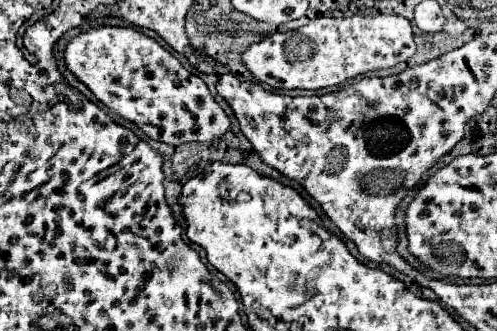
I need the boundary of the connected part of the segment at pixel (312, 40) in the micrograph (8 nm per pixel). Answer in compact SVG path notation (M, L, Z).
M352 16L352 18L314 18L310 20L310 24L298 28L298 30L290 30L286 34L276 32L270 38L252 44L244 54L242 60L248 66L248 70L262 82L268 84L270 88L276 90L320 90L320 88L328 88L328 86L338 86L344 84L346 80L370 72L370 70L378 70L378 68L390 68L396 66L400 62L406 62L416 50L414 44L414 34L412 34L412 26L410 20L402 18L402 16Z

